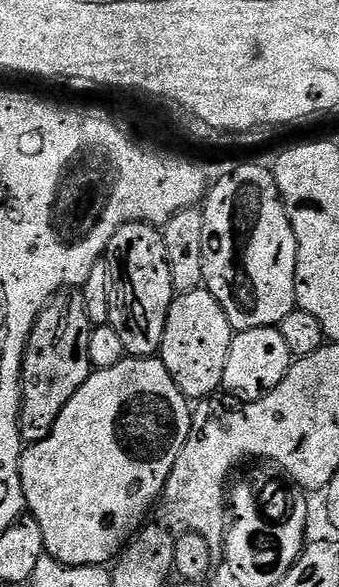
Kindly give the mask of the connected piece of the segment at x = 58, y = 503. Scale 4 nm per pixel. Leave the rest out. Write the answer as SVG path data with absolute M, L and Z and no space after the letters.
M127 356L126 360L116 363L116 367L91 372L90 378L83 383L80 391L76 391L76 395L72 395L64 411L60 411L60 419L56 419L48 439L27 444L22 451L20 483L24 491L26 509L29 516L34 517L36 523L40 523L40 531L44 531L44 547L47 554L55 557L62 565L105 566L111 559L117 558L118 554L130 544L134 534L142 528L148 514L153 510L158 498L162 496L162 488L166 485L168 475L190 434L191 416L191 402L176 387L172 375L164 367L161 356Z

